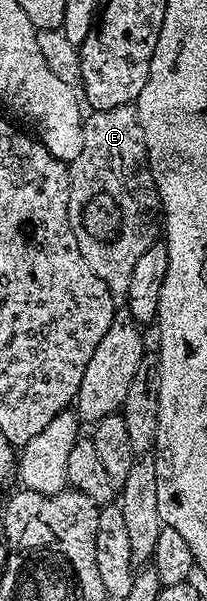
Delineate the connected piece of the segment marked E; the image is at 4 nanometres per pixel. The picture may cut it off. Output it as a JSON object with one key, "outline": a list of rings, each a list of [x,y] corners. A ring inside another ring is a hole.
{"outline":[[[136,104],[120,105],[110,109],[98,109],[90,112],[84,118],[85,130],[83,131],[83,151],[79,151],[77,158],[69,165],[69,226],[79,243],[79,251],[83,259],[87,259],[87,267],[107,283],[107,287],[115,295],[124,295],[131,283],[131,271],[135,271],[135,262],[147,251],[147,247],[158,244],[159,241],[159,210],[161,200],[157,198],[157,188],[153,182],[153,173],[149,170],[149,156],[143,139],[143,127],[139,123]]]}

